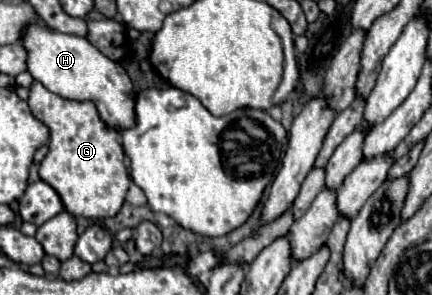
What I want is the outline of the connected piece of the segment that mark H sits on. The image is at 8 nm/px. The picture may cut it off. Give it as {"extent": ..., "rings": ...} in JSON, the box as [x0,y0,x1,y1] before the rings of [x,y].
{"extent":[22,23,136,131],"rings":[[[32,23],[28,25],[22,43],[28,51],[30,75],[36,81],[40,81],[46,89],[50,89],[52,93],[64,99],[92,101],[100,113],[100,119],[112,129],[116,127],[118,131],[124,131],[136,125],[136,117],[134,117],[136,93],[128,73],[120,63],[102,55],[88,39]]]}

